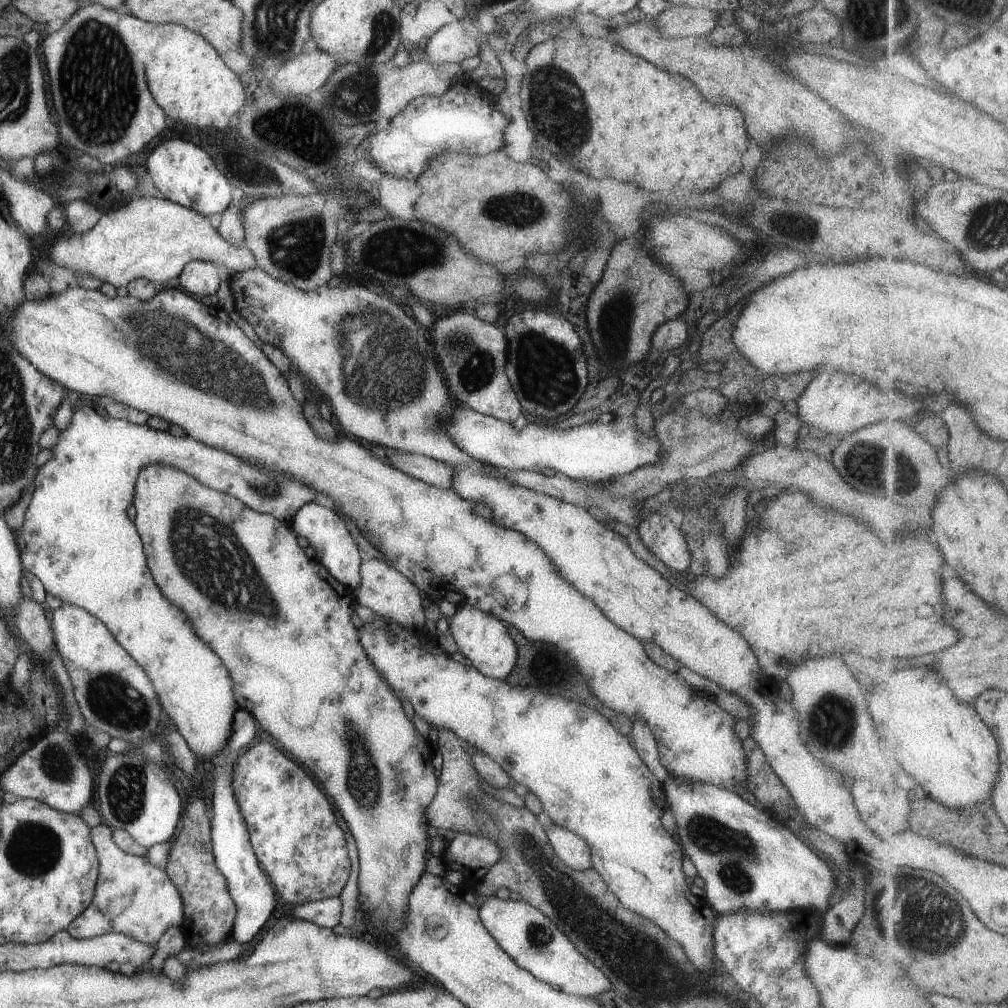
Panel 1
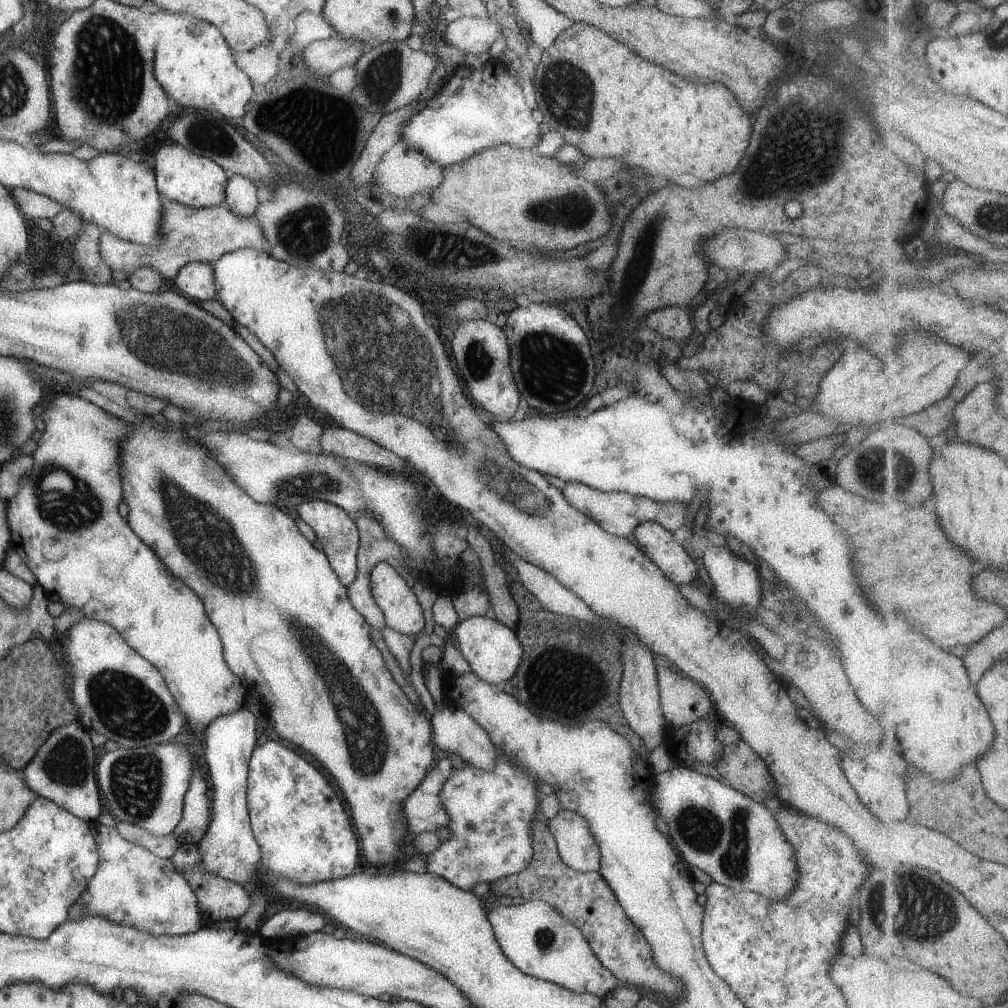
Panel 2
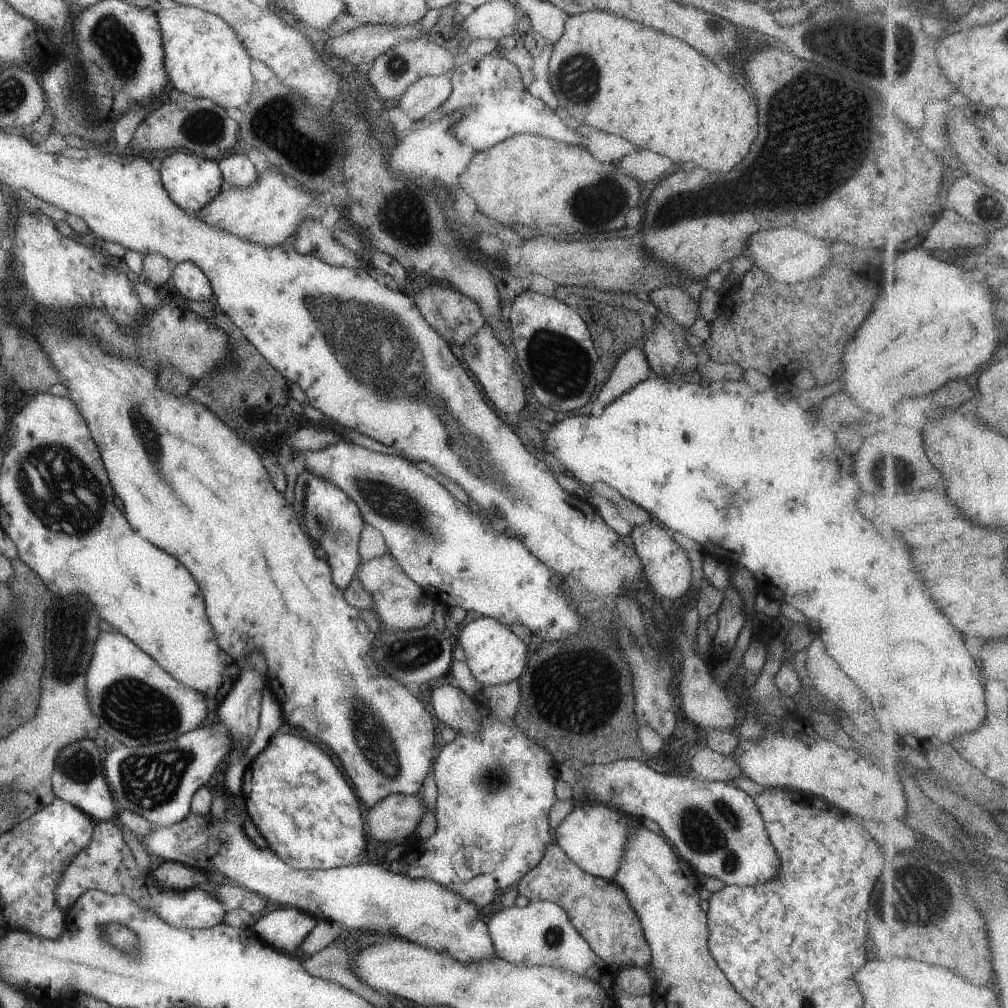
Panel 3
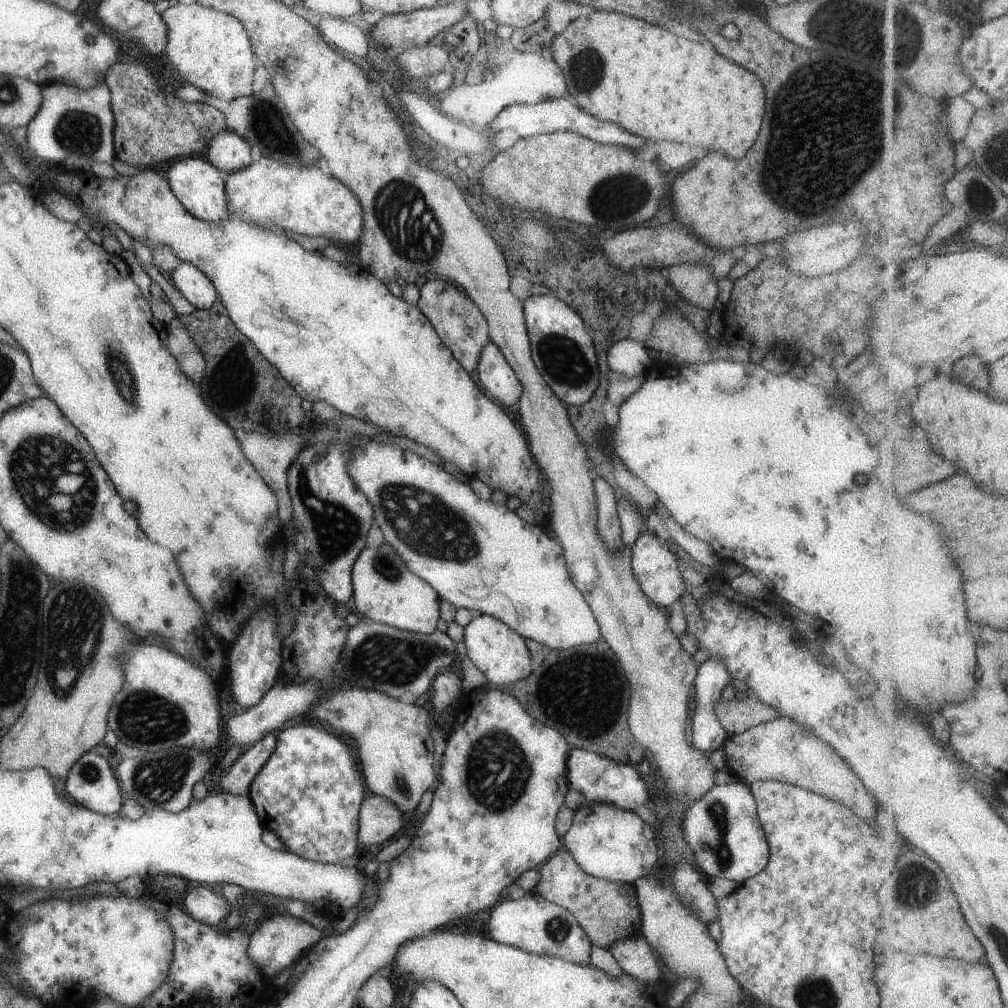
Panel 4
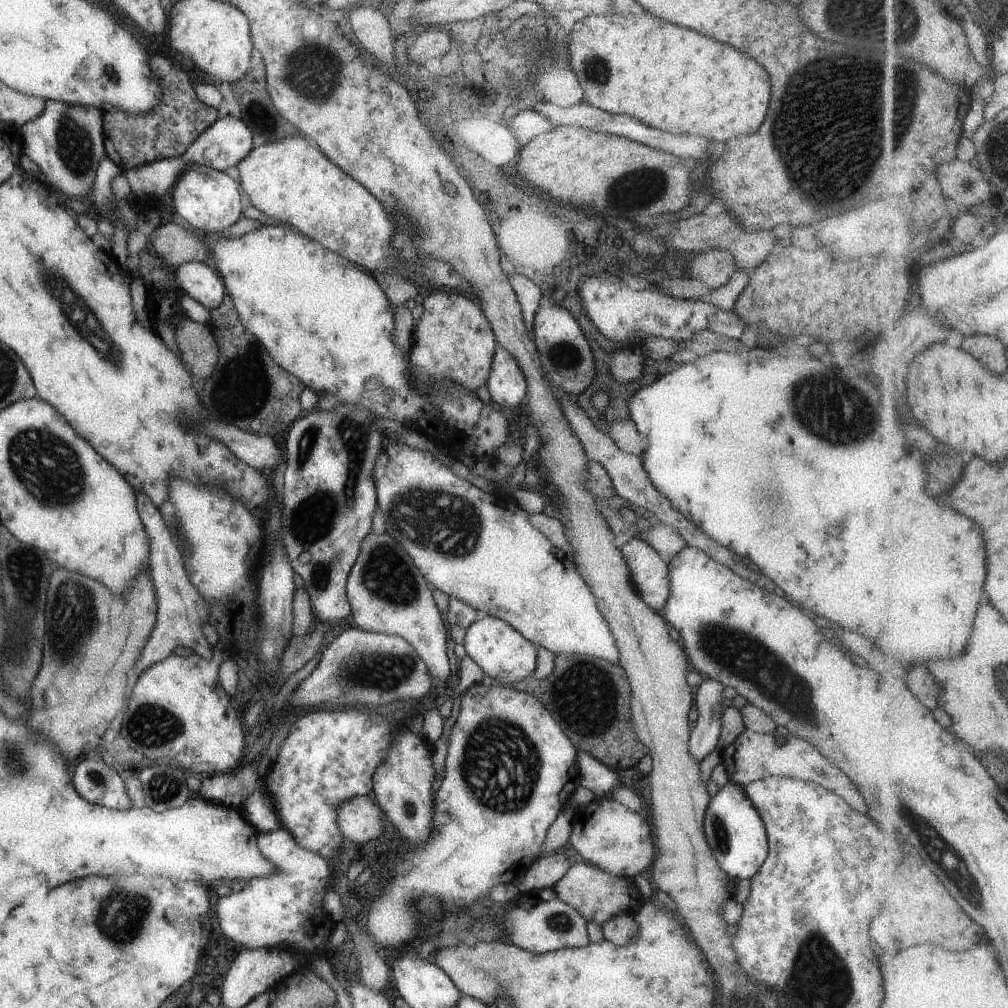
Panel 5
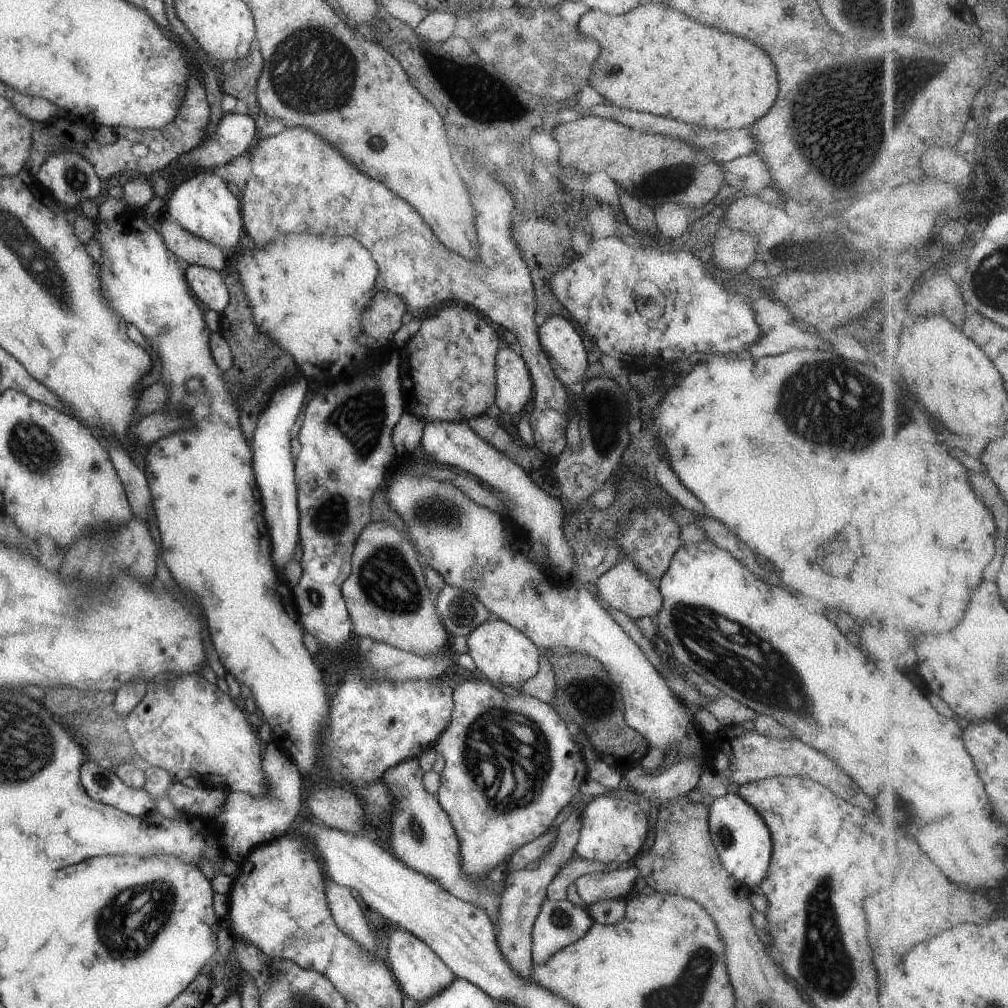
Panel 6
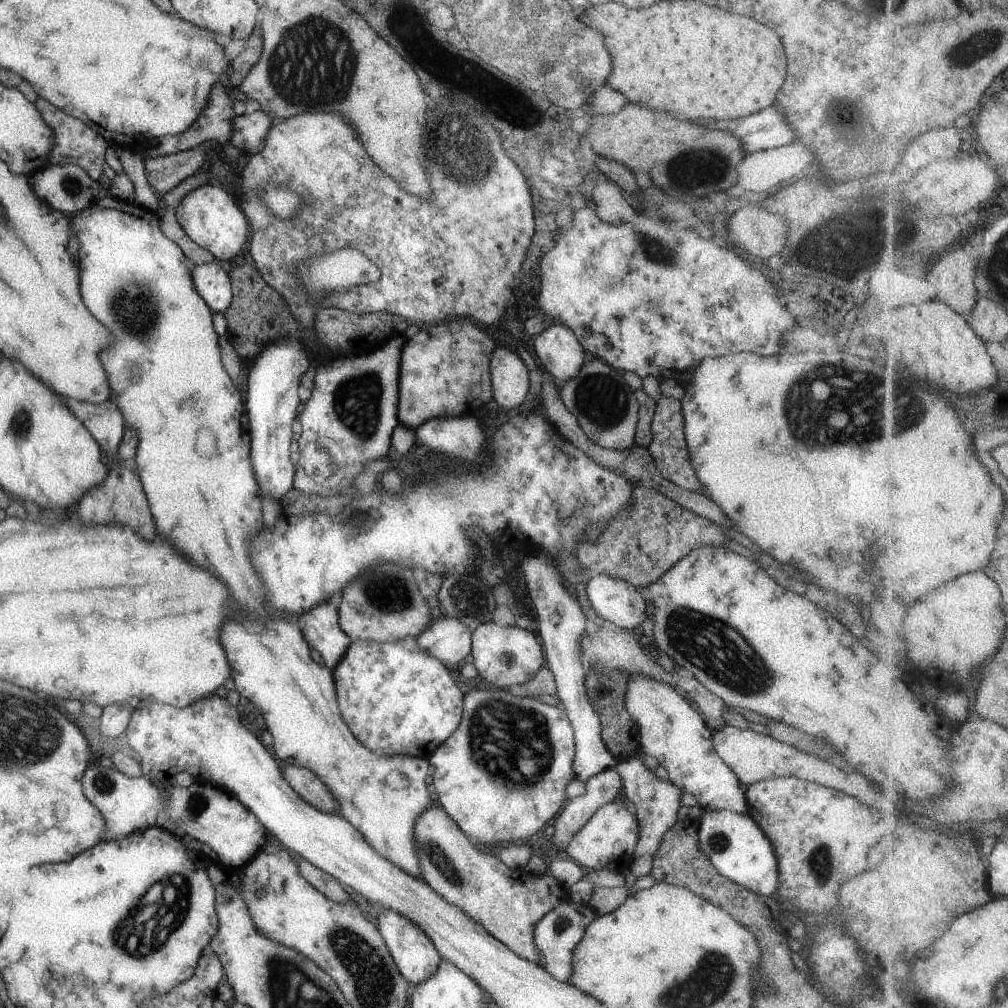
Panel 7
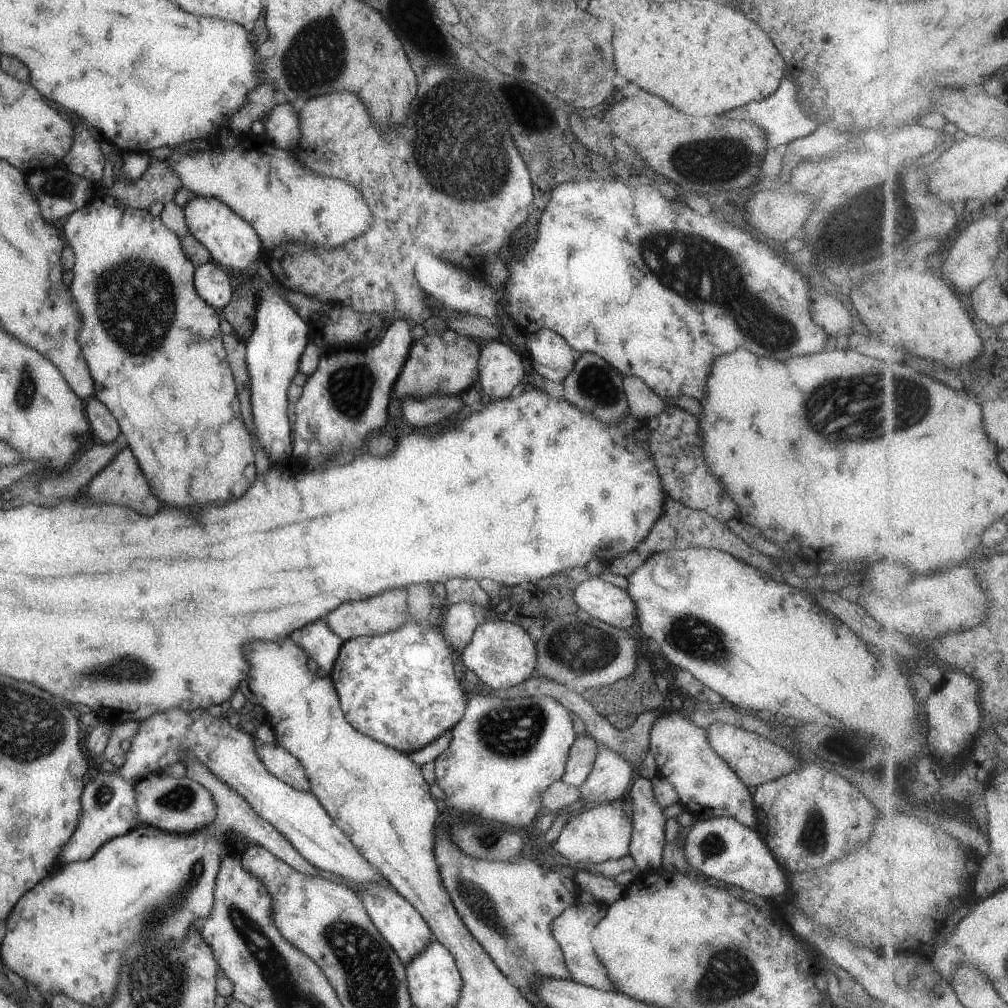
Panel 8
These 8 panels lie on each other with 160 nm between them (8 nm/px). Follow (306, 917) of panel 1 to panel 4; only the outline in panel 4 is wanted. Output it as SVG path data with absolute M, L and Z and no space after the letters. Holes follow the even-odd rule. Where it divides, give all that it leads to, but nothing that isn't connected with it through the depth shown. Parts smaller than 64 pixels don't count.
M276 911L263 919L248 938L246 947L246 956L253 962L264 977L264 981L275 977L280 971L283 971L288 965L298 961L299 956L313 944L318 942L323 934L319 934L311 924L304 922L300 918L294 918L282 911Z

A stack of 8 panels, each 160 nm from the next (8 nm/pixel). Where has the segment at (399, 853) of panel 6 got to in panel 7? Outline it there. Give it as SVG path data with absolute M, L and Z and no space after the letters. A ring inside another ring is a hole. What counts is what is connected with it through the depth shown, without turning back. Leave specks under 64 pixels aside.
M431 805L431 808L423 810L419 818L415 820L413 828L413 838L415 838L415 854L419 856L419 868L423 881L445 902L451 906L457 906L463 916L471 918L477 926L483 926L483 930L495 938L497 942L503 944L513 954L519 958L538 963L541 958L541 952L535 944L535 924L541 920L545 914L559 906L561 902L568 901L568 888L555 880L549 874L531 874L524 872L521 868L508 868L495 856L481 852L475 845L472 845L465 837L465 834L459 830L452 822L451 818L440 808Z

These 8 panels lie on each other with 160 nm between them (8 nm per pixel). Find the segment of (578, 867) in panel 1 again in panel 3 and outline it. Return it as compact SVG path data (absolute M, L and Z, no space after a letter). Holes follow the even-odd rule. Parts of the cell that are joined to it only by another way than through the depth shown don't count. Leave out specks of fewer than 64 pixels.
M575 803L571 812L551 833L553 840L567 855L567 858L583 872L611 881L615 871L618 871L619 861L622 861L622 852L628 841L626 836L630 835L626 820L623 814L605 805Z

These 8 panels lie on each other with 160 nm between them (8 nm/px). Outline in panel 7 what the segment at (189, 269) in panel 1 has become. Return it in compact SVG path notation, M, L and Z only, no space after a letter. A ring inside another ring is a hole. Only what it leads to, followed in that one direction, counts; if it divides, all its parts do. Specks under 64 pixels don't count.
M213 261L195 265L191 281L213 313L222 314L231 303L233 294L228 273Z

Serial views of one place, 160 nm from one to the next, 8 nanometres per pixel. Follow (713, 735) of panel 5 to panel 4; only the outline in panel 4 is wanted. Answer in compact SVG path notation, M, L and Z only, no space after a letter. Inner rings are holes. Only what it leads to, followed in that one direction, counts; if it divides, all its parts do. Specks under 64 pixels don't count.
M708 657L698 666L696 677L694 678L695 712L693 712L693 717L691 718L691 742L695 749L699 749L706 754L716 748L722 748L728 738L725 729L719 724L715 708L719 698L721 698L721 690L729 684L730 679L729 671L719 657Z

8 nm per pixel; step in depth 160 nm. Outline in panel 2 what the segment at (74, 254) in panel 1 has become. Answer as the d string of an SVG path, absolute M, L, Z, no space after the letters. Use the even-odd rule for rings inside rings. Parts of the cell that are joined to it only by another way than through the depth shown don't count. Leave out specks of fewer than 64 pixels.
M224 200L217 206L193 208L173 201L163 201L159 219L160 243L155 246L141 246L114 234L102 231L98 238L98 253L109 270L125 272L128 276L137 267L152 268L161 278L174 278L178 270L189 261L207 264L214 263L222 254L235 249L264 250L266 242L262 228L253 216L236 217L226 206Z

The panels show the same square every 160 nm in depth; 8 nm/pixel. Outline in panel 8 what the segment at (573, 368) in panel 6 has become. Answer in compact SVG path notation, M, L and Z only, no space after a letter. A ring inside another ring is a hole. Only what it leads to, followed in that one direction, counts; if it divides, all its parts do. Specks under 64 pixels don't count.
M536 330L525 336L525 352L535 372L551 382L561 382L573 368L576 353L559 334Z

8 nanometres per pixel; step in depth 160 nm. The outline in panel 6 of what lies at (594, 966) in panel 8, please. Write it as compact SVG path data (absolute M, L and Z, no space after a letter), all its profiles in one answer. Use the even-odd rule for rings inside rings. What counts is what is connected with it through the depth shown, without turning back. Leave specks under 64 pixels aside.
M543 899L532 924L532 964L543 964L554 952L580 939L592 923L592 918L585 910L567 899Z

